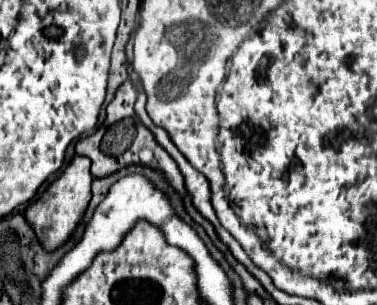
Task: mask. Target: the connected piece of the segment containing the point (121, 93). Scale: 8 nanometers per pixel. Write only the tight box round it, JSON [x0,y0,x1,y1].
[100,79,137,133]

